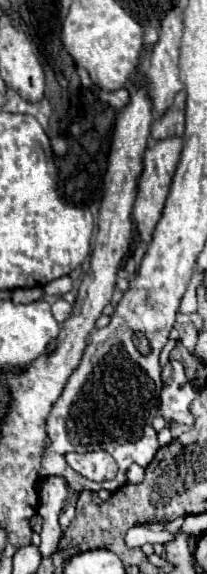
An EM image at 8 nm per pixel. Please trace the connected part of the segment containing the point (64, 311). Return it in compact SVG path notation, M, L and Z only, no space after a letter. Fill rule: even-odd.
M56 299L56 301L52 303L52 313L54 313L54 319L56 319L58 323L62 323L62 321L70 315L70 311L72 311L72 305L66 303L64 299Z

